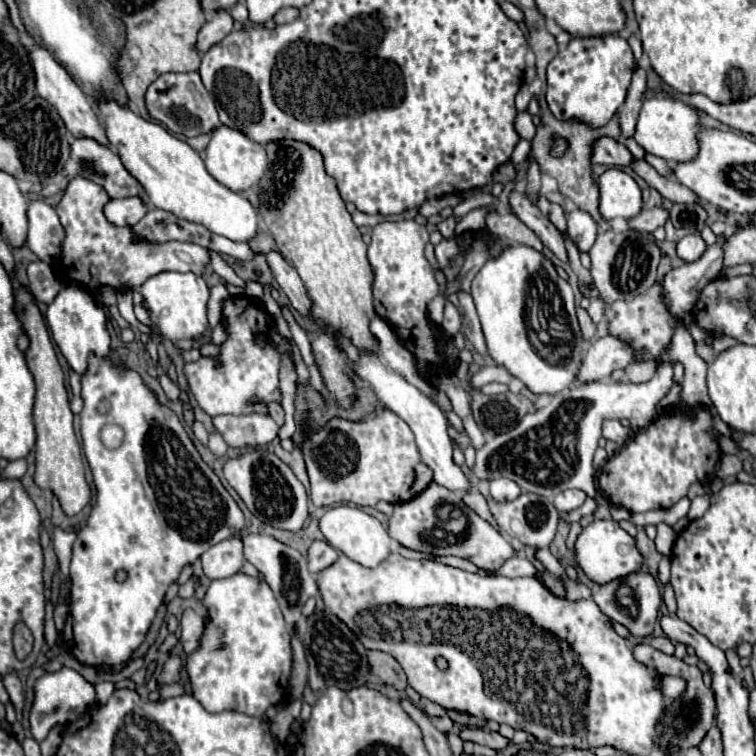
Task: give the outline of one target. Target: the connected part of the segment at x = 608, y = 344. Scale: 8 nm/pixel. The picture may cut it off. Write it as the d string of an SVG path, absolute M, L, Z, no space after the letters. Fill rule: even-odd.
M600 337L586 351L578 381L604 381L610 379L614 369L624 369L638 357L638 349L622 349L618 337Z

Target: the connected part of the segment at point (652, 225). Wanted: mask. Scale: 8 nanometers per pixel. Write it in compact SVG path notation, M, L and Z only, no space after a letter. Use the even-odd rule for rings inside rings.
M642 209L642 213L630 221L630 229L640 233L654 233L656 227L666 223L668 215L670 213L664 209Z

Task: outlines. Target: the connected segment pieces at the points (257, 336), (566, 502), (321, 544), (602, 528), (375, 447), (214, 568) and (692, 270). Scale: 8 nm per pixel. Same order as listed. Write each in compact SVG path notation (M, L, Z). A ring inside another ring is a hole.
M228 297L222 305L222 315L220 323L226 329L226 341L220 345L218 357L200 357L198 361L184 363L184 375L188 379L190 393L198 401L200 409L206 411L210 417L230 413L230 415L250 415L250 413L266 413L268 415L268 405L270 403L280 403L282 393L278 389L278 373L280 373L280 359L282 353L288 351L292 355L290 341L286 337L280 339L280 343L274 343L272 339L272 317L266 313L264 303L260 299L250 299L250 303L244 297L244 303L238 305L238 299ZM252 397L258 397L258 403L252 403Z
M566 489L556 495L554 505L560 513L570 513L576 507L580 507L584 501L586 501L586 493L582 493L580 489Z
M314 541L308 549L308 569L310 573L318 573L332 565L338 559L338 551L326 541Z
M592 521L582 533L576 537L574 543L574 559L578 567L586 573L586 577L598 585L606 585L618 577L626 577L630 573L640 571L644 565L644 555L640 553L636 539L626 533L616 521Z
M388 409L362 423L332 419L302 443L302 451L312 485L310 499L316 507L340 503L374 507L378 501L396 505L416 497L432 481L432 471L420 459L412 429Z
M230 537L224 543L210 547L202 557L202 571L208 579L222 579L236 575L244 565L242 541L238 537Z
M718 237L718 243L708 247L698 261L670 269L664 275L664 279L660 281L662 301L666 301L666 311L672 317L684 321L692 319L692 307L698 299L700 287L722 274L722 243L724 237Z

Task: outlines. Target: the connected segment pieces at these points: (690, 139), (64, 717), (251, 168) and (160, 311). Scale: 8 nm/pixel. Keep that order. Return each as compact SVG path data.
M652 97L642 103L634 139L646 153L656 155L668 163L694 161L698 155L698 133L702 129L704 127L700 125L700 115L692 105L668 97Z
M62 667L56 673L46 673L36 681L36 699L30 711L32 737L40 743L56 723L64 725L68 721L74 721L78 715L90 711L94 703L96 703L96 685L86 681L78 671Z
M226 125L218 127L212 133L212 139L206 147L206 169L208 173L222 185L226 185L232 191L246 191L254 185L258 185L258 181L262 179L262 175L268 171L268 161L266 161L266 151L262 145L250 141L244 133L230 129Z
M164 271L164 273L150 277L140 287L140 293L144 297L144 305L150 315L150 321L156 325L156 329L160 331L160 335L164 339L168 339L168 341L194 339L208 331L208 319L206 319L208 285L202 279L202 275Z

